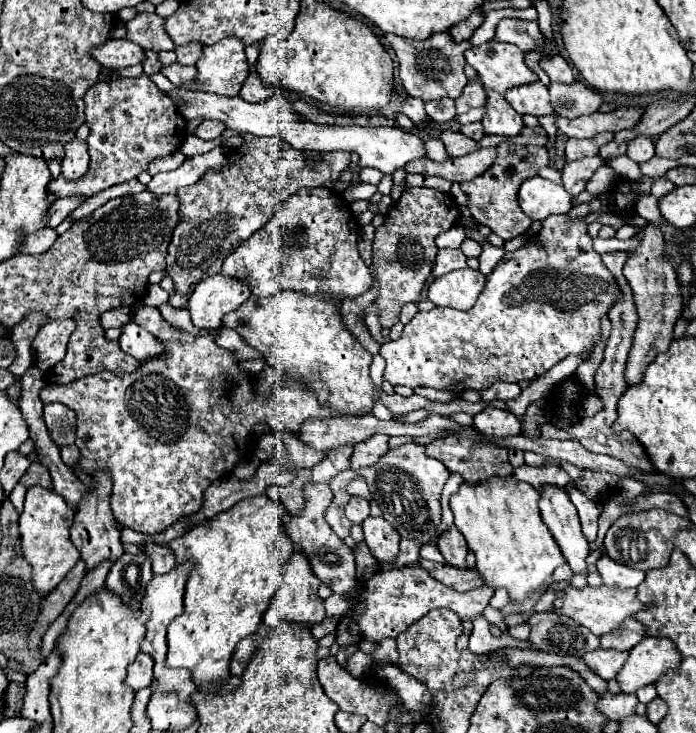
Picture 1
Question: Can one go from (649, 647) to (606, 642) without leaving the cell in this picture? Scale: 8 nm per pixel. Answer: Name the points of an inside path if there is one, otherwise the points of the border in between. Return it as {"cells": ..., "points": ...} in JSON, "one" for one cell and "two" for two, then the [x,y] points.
{"cells":"two","points":[[628,652],[633,647],[635,647],[635,645],[638,645],[646,637],[646,635]]}

